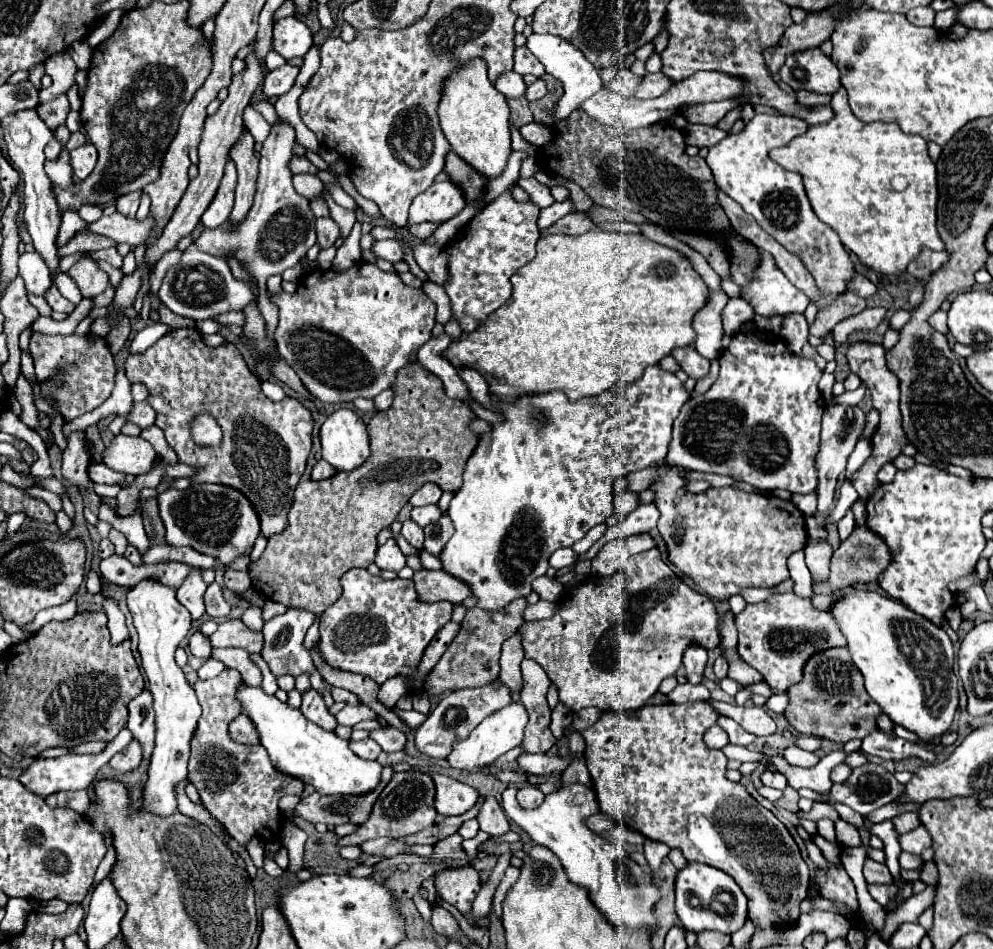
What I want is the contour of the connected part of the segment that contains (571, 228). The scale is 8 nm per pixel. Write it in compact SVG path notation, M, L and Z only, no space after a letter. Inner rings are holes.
M573 211L569 215L565 215L563 219L559 219L553 227L541 231L541 235L549 235L549 233L565 233L565 235L577 235L577 233L587 233L595 227L595 223L579 211Z

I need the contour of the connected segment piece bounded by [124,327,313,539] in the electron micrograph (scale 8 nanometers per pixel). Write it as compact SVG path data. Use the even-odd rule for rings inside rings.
M195 327L189 329L173 329L157 339L149 349L139 355L129 355L124 364L125 374L131 383L143 383L149 389L149 403L157 411L155 425L163 429L167 443L177 453L179 463L195 467L195 475L191 477L191 485L199 483L219 483L233 487L247 495L253 509L257 509L257 517L261 523L261 535L269 539L285 531L287 513L293 505L293 491L305 471L305 461L311 449L311 429L313 419L311 413L295 399L285 397L275 403L265 397L261 391L261 381L247 367L241 353L235 345L227 343L223 347L211 349L199 337ZM209 413L217 419L223 429L221 447L197 447L191 439L191 423L197 415Z

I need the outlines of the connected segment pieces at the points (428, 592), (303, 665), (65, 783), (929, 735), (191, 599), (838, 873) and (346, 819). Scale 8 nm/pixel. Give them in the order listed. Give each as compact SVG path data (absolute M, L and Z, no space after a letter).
M415 571L413 583L417 587L417 597L423 603L435 603L445 599L457 605L471 597L469 587L463 581L457 581L453 575L447 575L445 571Z
M287 609L283 615L277 615L273 617L271 621L265 623L263 627L263 635L265 635L265 649L261 653L261 657L269 663L269 669L273 675L293 675L293 677L299 677L303 673L309 675L311 679L311 685L315 689L321 689L325 687L325 679L319 675L319 671L315 669L313 665L313 659L311 659L311 653L303 647L303 637L307 633L307 629L313 625L317 617L311 613L311 611L305 611L305 609Z
M123 729L113 741L107 743L107 749L103 753L97 753L97 755L63 755L63 757L57 757L57 759L35 759L21 775L19 775L19 781L23 787L29 787L29 791L33 791L35 795L41 795L41 797L47 797L51 793L57 793L57 791L79 791L79 789L87 789L97 771L109 763L109 759L119 753L121 749L125 749L131 741L131 731L129 729Z
M855 589L851 595L845 595L843 601L831 607L833 617L837 619L843 635L847 637L847 649L853 657L853 663L865 677L865 689L879 703L883 713L895 723L905 727L907 731L915 733L921 743L931 745L935 737L941 737L949 731L953 723L953 715L957 711L957 677L953 673L955 653L949 635L927 621L925 617L917 615L909 607L889 597L883 597L873 591Z
M193 569L183 585L177 589L177 599L179 603L191 613L193 619L201 619L205 615L205 603L203 603L203 593L207 589L207 583L201 577L199 569Z
M829 865L827 875L819 869L817 875L815 875L815 883L821 887L821 897L841 901L853 913L857 913L857 893L855 893L855 885L851 883L851 879L849 879L849 875L845 873L843 867Z
M391 767L383 769L381 783L375 791L363 795L363 797L339 797L339 795L319 795L313 793L299 801L299 805L293 811L293 817L303 817L305 821L317 825L343 825L343 823L365 823L365 819L371 813L373 801L377 799L379 791L383 791L385 783L391 779L395 771Z

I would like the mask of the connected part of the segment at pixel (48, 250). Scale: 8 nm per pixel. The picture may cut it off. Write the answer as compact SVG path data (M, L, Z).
M25 109L25 111L17 111L13 115L7 115L5 119L1 119L1 129L3 129L7 157L11 159L13 167L21 173L21 179L23 179L27 231L31 235L31 239L33 239L35 251L45 259L49 269L55 271L57 265L59 265L55 237L57 237L57 227L61 223L61 215L57 211L57 203L55 203L55 197L51 193L51 181L49 181L49 177L43 171L43 163L45 163L43 147L53 139L53 133L37 117L35 109Z

